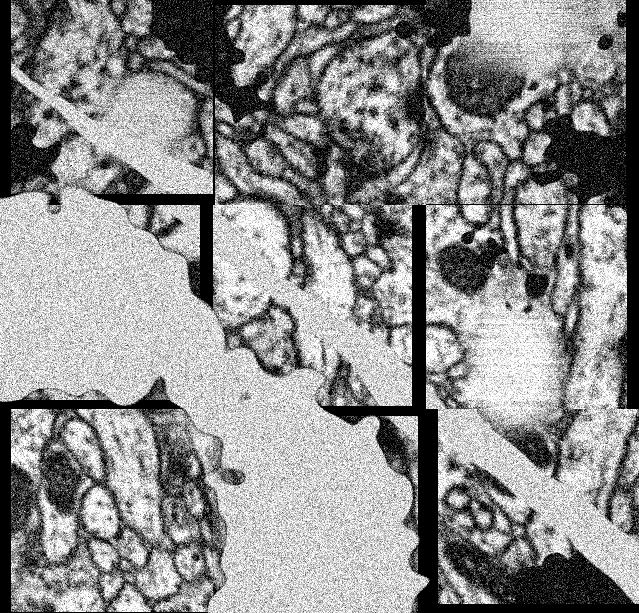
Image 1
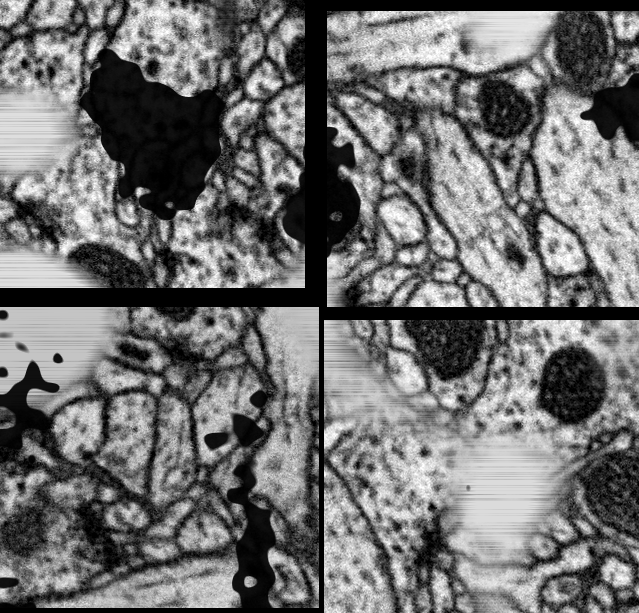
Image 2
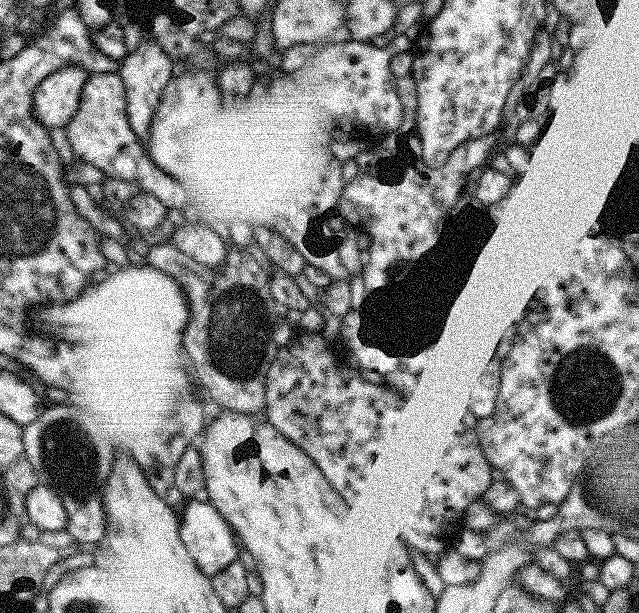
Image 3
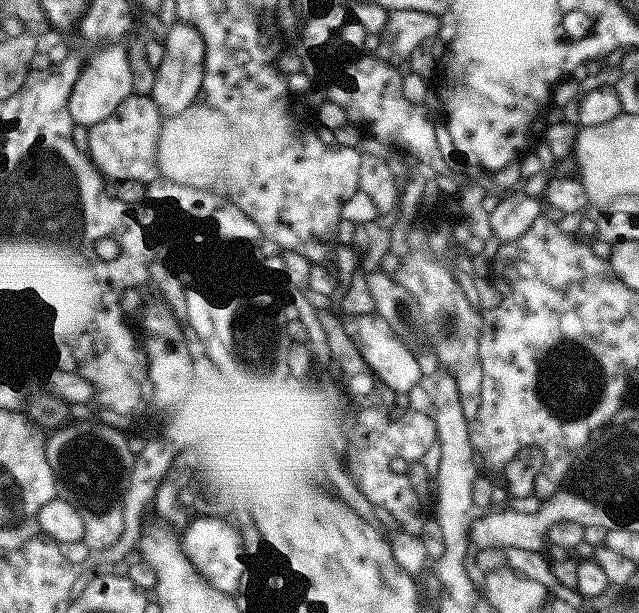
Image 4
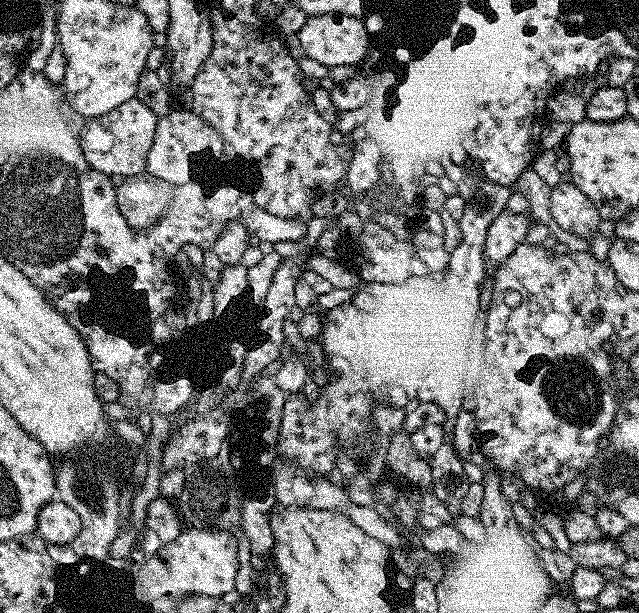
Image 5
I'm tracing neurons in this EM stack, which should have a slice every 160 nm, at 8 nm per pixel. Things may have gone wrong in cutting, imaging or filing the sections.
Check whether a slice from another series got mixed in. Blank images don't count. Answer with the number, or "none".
none

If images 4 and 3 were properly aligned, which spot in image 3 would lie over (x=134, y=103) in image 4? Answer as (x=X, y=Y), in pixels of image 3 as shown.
(x=103, y=87)

